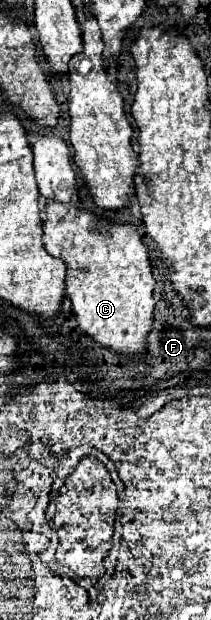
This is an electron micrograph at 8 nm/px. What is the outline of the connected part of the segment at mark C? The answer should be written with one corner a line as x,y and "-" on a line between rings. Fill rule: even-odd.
47,204
47,220
43,224
43,244
51,256
57,256
67,266
67,296
71,298
73,312
77,316
79,330
93,338
97,346
111,348
113,352
135,358
147,350
147,336
153,328
153,288
155,280
151,274
151,262
147,246
131,224
111,224
105,218
97,218
77,204
65,208
63,204

